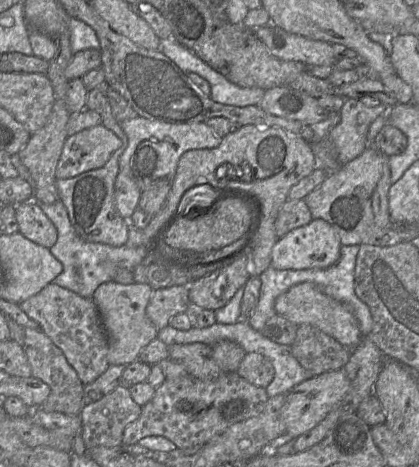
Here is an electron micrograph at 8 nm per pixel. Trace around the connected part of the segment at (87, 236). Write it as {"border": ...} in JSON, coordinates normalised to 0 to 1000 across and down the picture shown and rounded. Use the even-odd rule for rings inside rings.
{"border":[[[255,206],[251,214],[251,227],[241,242],[241,266],[260,278],[265,278],[267,283],[272,283],[291,300],[289,315],[282,317],[267,330],[267,334],[260,338],[253,351],[241,360],[200,368],[172,381],[134,383],[134,403],[138,407],[141,426],[150,433],[150,437],[158,443],[169,480],[174,482],[184,501],[198,514],[282,529],[296,525],[305,514],[308,473],[294,467],[279,452],[272,426],[272,396],[279,375],[286,366],[284,338],[303,317],[305,302],[298,285],[294,283],[294,276],[286,270],[286,263],[277,259],[277,255],[270,248]]]}

